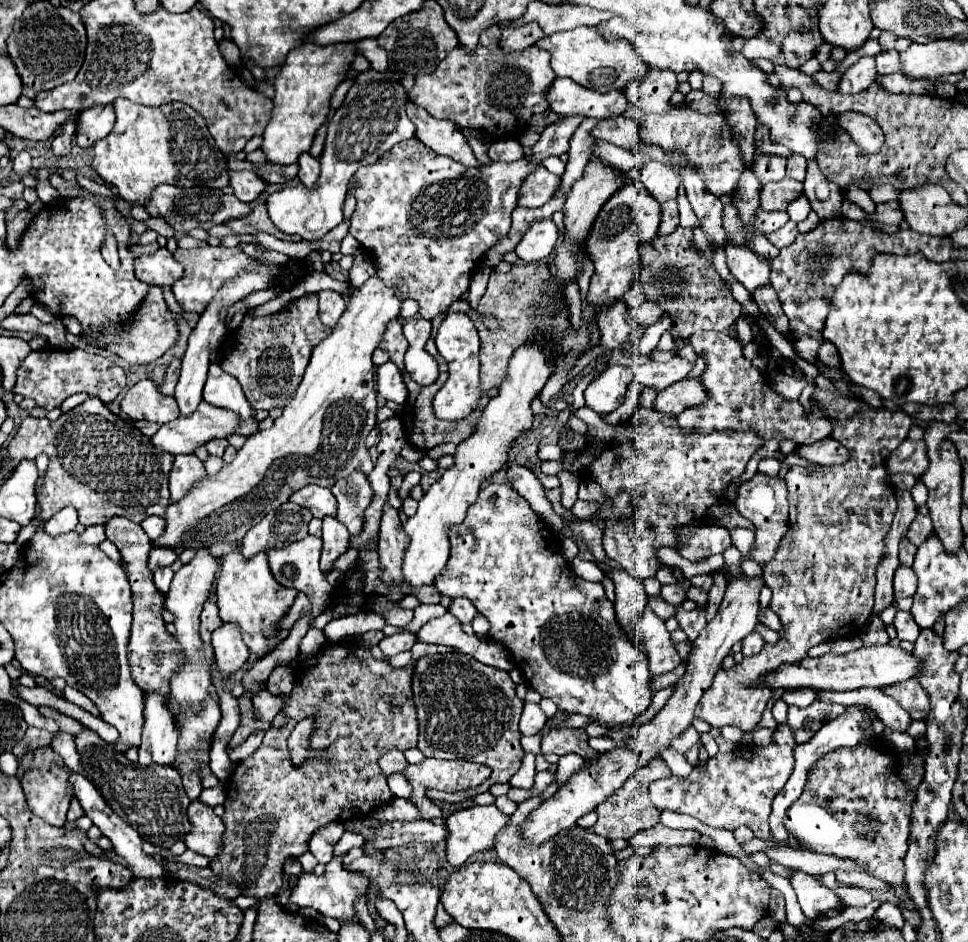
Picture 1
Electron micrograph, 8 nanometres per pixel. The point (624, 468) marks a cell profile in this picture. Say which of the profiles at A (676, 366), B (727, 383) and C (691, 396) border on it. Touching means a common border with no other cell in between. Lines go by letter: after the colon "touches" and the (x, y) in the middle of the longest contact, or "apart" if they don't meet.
A: touches (651, 388)
B: touches (715, 431)
C: touches (660, 412)

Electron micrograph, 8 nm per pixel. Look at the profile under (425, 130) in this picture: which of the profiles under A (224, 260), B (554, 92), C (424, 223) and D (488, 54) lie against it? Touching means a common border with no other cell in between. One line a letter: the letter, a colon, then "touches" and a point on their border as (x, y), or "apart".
A: apart
B: apart
C: touches (444, 155)
D: touches (432, 115)

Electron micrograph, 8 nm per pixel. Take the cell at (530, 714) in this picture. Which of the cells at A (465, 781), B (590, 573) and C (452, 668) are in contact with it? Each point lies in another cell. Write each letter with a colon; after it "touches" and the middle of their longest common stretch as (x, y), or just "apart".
A: apart
B: apart
C: touches (519, 720)

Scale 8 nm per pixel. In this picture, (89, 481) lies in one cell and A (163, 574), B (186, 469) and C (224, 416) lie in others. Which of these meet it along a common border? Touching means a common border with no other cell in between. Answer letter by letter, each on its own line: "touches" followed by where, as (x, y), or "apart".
A: apart
B: touches (168, 480)
C: touches (161, 447)

